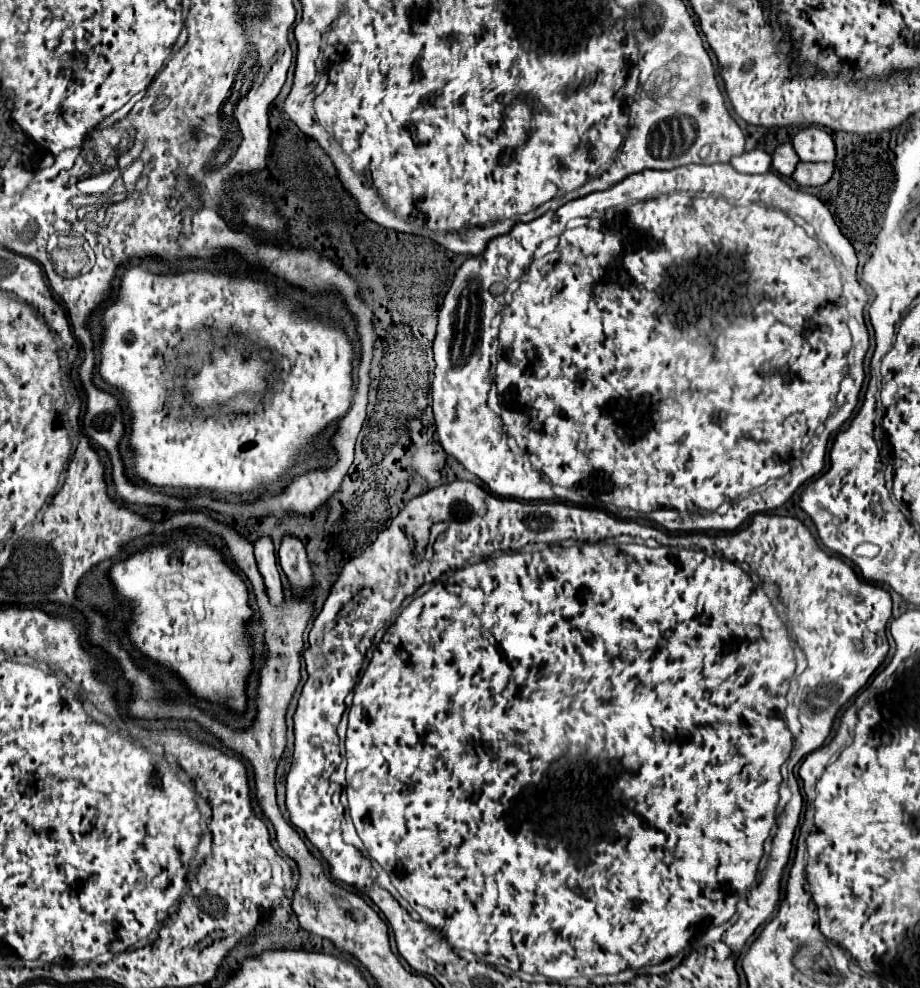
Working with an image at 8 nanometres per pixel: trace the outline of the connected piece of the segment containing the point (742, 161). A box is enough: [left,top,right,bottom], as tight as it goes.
[731,150,771,174]

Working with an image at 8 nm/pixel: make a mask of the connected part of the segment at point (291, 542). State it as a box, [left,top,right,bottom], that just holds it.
[279,534,313,592]

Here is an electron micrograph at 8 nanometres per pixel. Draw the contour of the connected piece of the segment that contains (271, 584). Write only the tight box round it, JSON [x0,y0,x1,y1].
[253,536,283,604]

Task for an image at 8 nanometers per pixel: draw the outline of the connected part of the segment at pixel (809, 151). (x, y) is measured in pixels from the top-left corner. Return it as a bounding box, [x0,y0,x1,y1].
[793,126,835,162]

